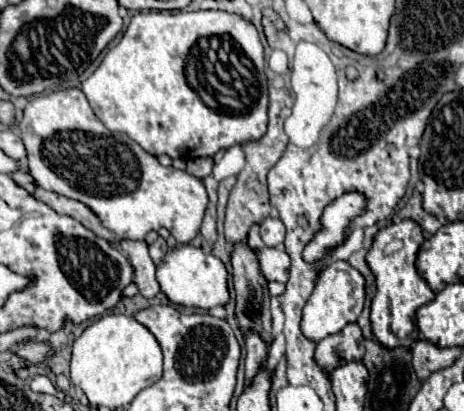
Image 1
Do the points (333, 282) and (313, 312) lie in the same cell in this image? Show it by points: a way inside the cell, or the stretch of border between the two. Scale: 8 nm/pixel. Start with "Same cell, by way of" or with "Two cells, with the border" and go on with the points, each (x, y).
Same cell, by way of (319, 297)

